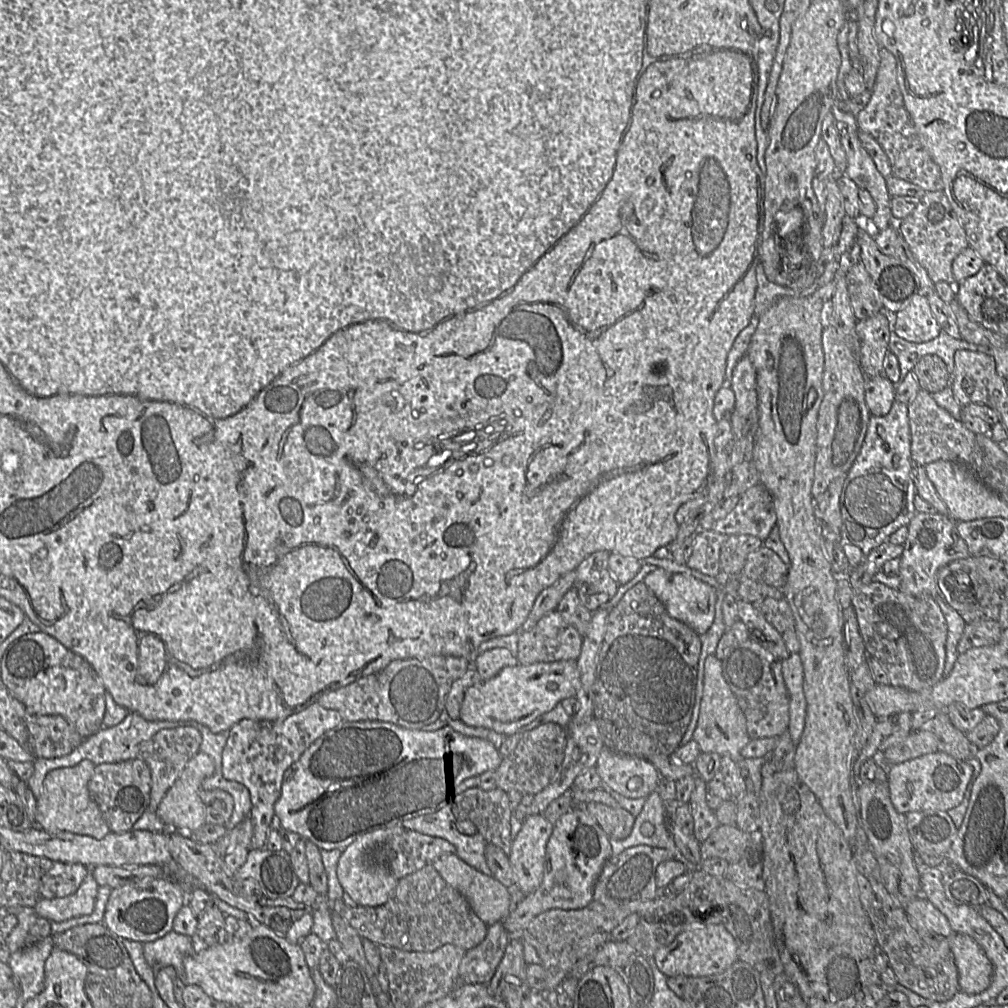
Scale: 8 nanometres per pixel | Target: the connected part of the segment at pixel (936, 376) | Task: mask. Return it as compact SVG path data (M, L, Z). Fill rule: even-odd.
M935 354L922 357L912 372L916 375L921 389L931 394L942 391L952 384L953 373L949 371L945 362Z

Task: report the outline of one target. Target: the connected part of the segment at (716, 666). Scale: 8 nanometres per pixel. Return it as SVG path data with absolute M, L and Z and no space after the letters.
M709 655L705 660L700 714L692 739L698 743L701 752L729 755L743 771L744 757L741 750L751 740L747 733L746 717L723 676L721 659L715 655Z

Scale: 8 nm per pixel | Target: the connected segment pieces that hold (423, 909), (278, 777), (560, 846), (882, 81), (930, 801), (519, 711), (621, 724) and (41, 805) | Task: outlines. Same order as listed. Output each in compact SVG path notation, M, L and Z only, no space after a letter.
M432 864L399 879L394 892L383 905L368 907L348 904L343 900L329 900L329 909L339 914L360 937L378 946L386 945L404 951L431 952L445 944L471 950L484 940L489 927L476 915L467 899L452 888Z
M316 702L282 720L243 719L229 729L222 752L222 775L229 781L243 784L249 791L252 805L249 813L253 825L252 849L263 848L272 830L274 806L280 796L286 770L316 739L341 722L343 718L337 710L323 708Z
M576 805L554 823L553 832L546 846L543 880L536 891L522 899L503 919L509 939L519 938L522 931L538 915L551 909L575 910L593 901L594 887L605 862L612 855L610 838L597 821Z
M880 48L880 63L872 97L857 118L859 131L871 135L880 144L891 165L891 176L921 187L926 192L943 191L939 166L924 149L912 119L905 108L902 91L897 80L897 62L887 49Z
M935 752L888 767L888 785L891 802L897 812L947 812L963 800L973 767L967 761Z
M577 661L518 664L506 667L497 676L468 688L461 704L459 718L466 725L487 728L510 736L551 711L564 699L575 698L579 689Z
M638 582L624 594L619 603L609 613L607 631L598 657L597 676L595 679L594 718L597 720L606 748L620 754L648 759L656 755L672 756L678 748L683 746L680 745L680 742L691 721L696 699L698 662L701 647L700 635L685 623L671 617L665 605L644 582Z
M82 760L72 767L58 768L50 771L44 781L40 797L36 800L34 826L50 833L71 832L87 835L97 840L110 833L96 802L90 797L88 783L93 775L95 765L89 760Z

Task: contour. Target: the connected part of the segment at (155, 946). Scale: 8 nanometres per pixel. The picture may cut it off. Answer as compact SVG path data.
M171 930L163 937L143 944L147 963L156 973L161 968L172 966L179 979L184 976L184 959L193 954L191 938Z

